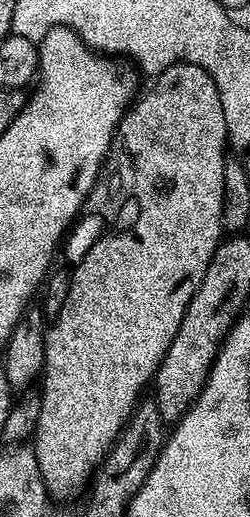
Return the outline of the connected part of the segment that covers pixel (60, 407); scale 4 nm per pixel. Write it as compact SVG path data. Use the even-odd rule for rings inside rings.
M176 62L162 72L144 95L131 103L130 112L125 113L120 121L118 131L118 148L124 152L122 160L109 161L106 169L96 180L96 186L90 195L90 210L104 221L104 231L100 239L84 254L84 259L76 266L72 274L72 283L64 294L64 303L56 314L56 323L47 327L44 336L44 373L42 386L39 391L40 415L34 435L34 451L37 456L38 466L41 468L42 480L45 482L47 493L54 499L72 498L80 489L83 491L89 485L90 479L97 466L103 462L108 454L108 449L116 441L116 437L122 432L122 428L130 420L137 402L141 401L144 389L149 389L150 383L155 379L156 370L160 367L160 361L166 356L178 328L182 324L182 316L198 288L202 284L202 276L210 264L210 260L216 255L216 248L222 241L223 224L223 168L226 159L226 147L229 145L228 129L226 128L226 116L222 116L222 100L218 96L218 88L214 80L198 64L189 62Z

